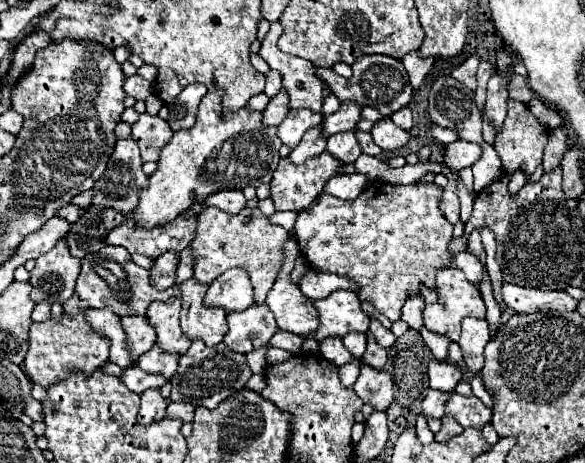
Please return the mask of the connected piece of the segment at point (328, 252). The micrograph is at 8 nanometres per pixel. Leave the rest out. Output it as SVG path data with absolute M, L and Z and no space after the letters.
M375 181L371 183L357 199L343 201L333 195L321 195L319 201L305 213L299 213L297 223L295 223L295 235L297 243L301 247L303 257L315 271L323 273L335 273L335 275L345 275L349 279L355 279L359 283L359 299L375 303L379 311L389 319L397 321L401 315L401 307L409 295L419 293L419 285L425 283L429 287L435 287L435 275L439 267L451 265L459 267L467 279L475 285L479 285L481 275L483 275L483 265L469 253L459 253L455 257L449 255L447 243L453 239L453 227L437 207L439 197L443 191L431 183L413 183L413 185L389 185Z

